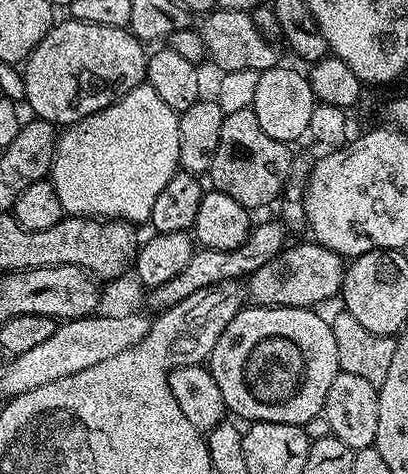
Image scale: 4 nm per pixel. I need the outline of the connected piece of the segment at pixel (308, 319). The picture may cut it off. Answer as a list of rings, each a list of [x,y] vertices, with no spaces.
[[[255,305],[244,307],[225,327],[217,347],[213,347],[209,368],[217,387],[221,387],[224,406],[248,422],[268,421],[306,426],[308,421],[322,414],[325,395],[333,387],[333,379],[340,373],[337,363],[337,343],[333,340],[331,322],[314,308],[269,307]]]

